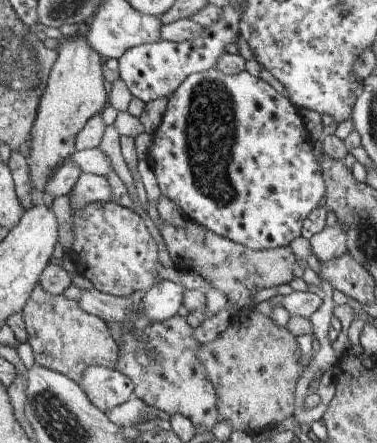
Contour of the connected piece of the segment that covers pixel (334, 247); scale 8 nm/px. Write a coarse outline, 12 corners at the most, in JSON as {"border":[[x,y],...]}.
{"border":[[324,226],[309,239],[318,263],[347,252],[346,230]]}

